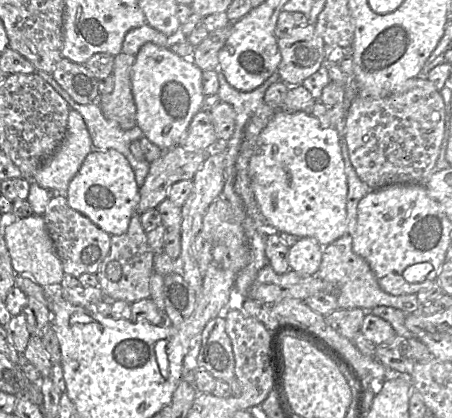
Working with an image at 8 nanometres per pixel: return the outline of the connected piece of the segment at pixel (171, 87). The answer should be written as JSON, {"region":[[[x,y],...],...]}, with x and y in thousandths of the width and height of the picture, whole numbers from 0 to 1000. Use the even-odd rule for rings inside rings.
{"region":[[[321,103],[299,134],[290,201],[303,301],[316,323],[358,361],[396,349],[423,285],[447,263],[447,167],[372,112]]]}

